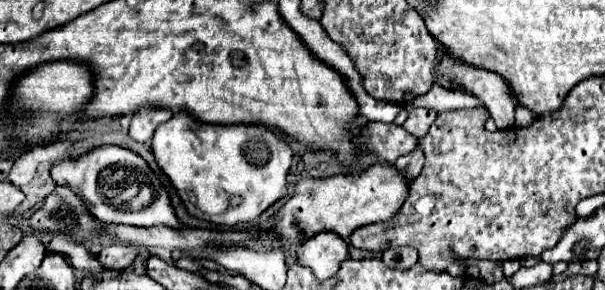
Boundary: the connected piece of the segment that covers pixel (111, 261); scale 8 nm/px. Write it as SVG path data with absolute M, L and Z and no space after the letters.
M110 245L106 249L102 249L102 253L98 255L100 263L106 269L114 269L114 271L122 271L128 269L138 257L138 247L134 245Z

